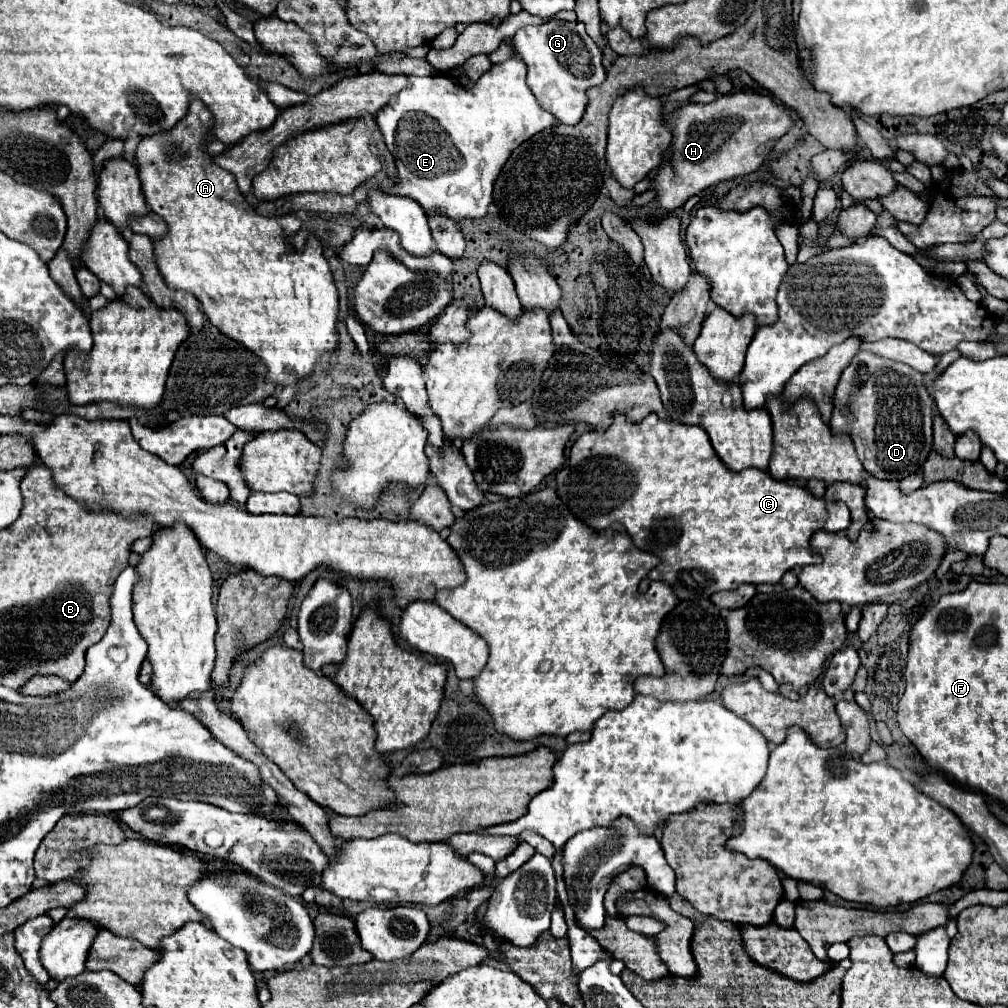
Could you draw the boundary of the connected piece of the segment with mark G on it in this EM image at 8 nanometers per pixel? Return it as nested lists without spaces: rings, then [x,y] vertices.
[[[552,18],[542,26],[524,26],[512,36],[512,46],[528,66],[528,86],[538,104],[562,124],[576,124],[586,108],[586,90],[606,78],[602,52],[586,34],[584,24]]]

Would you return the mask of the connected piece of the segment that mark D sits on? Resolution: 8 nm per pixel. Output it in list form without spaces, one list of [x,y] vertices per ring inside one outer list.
[[[860,350],[858,356],[854,356],[854,360],[850,362],[850,366],[842,372],[842,378],[836,386],[830,428],[834,434],[846,434],[852,438],[858,458],[870,476],[900,482],[902,478],[920,472],[932,450],[932,416],[932,400],[922,384],[920,372],[912,370],[902,362],[886,360],[872,352]]]

